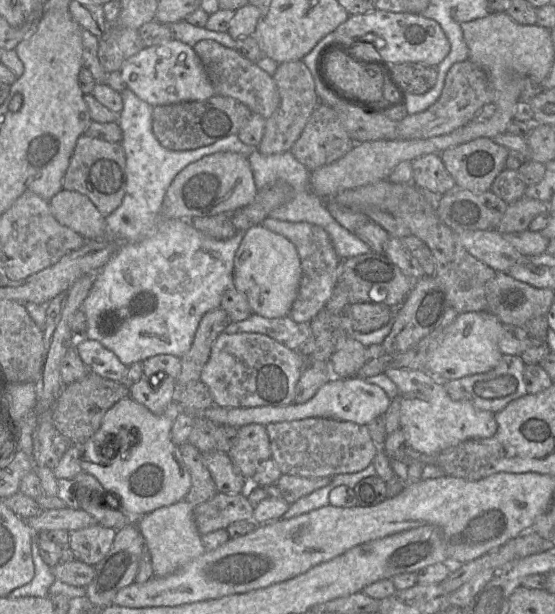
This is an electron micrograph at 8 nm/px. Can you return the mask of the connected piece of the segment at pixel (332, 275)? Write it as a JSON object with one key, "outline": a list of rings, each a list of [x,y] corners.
{"outline":[[[267,217],[260,224],[290,240],[296,247],[302,269],[299,290],[289,317],[297,323],[309,323],[323,309],[338,282],[341,259],[325,229],[309,222],[289,222]]]}

